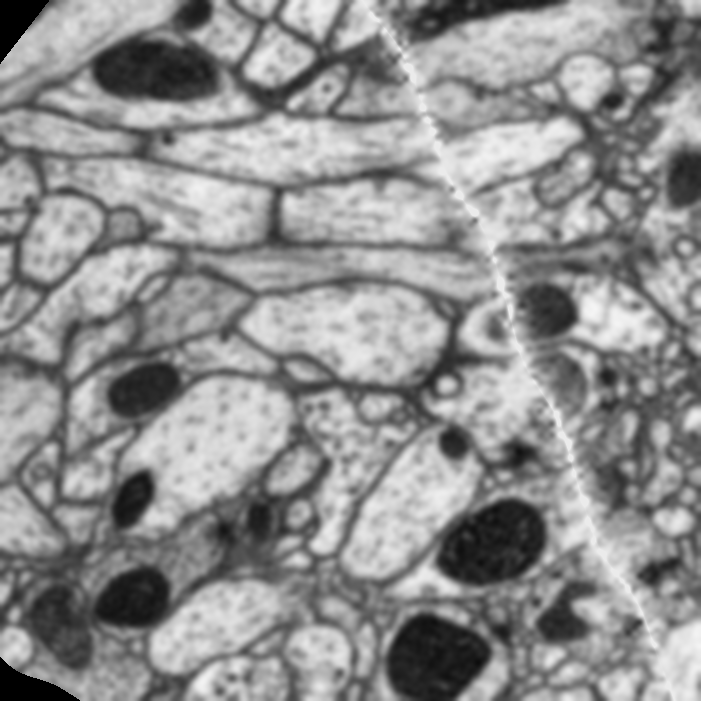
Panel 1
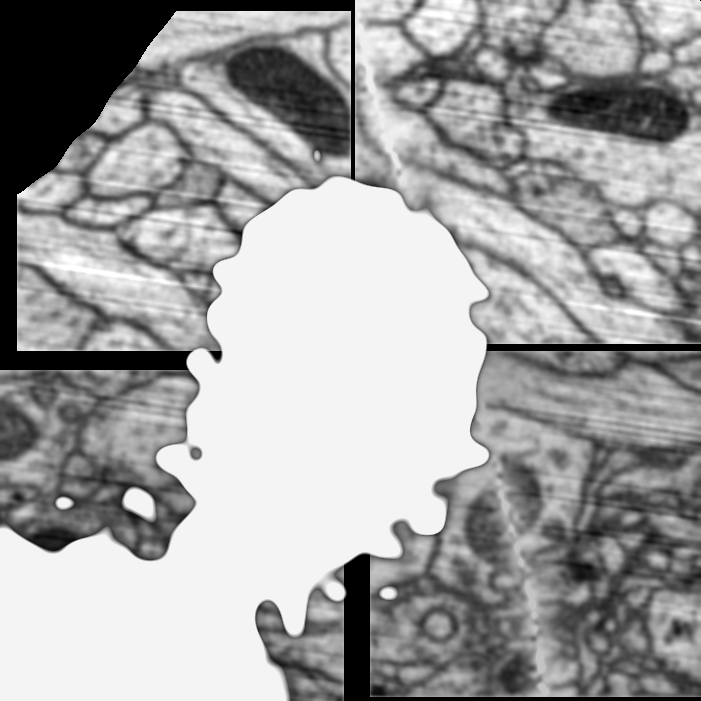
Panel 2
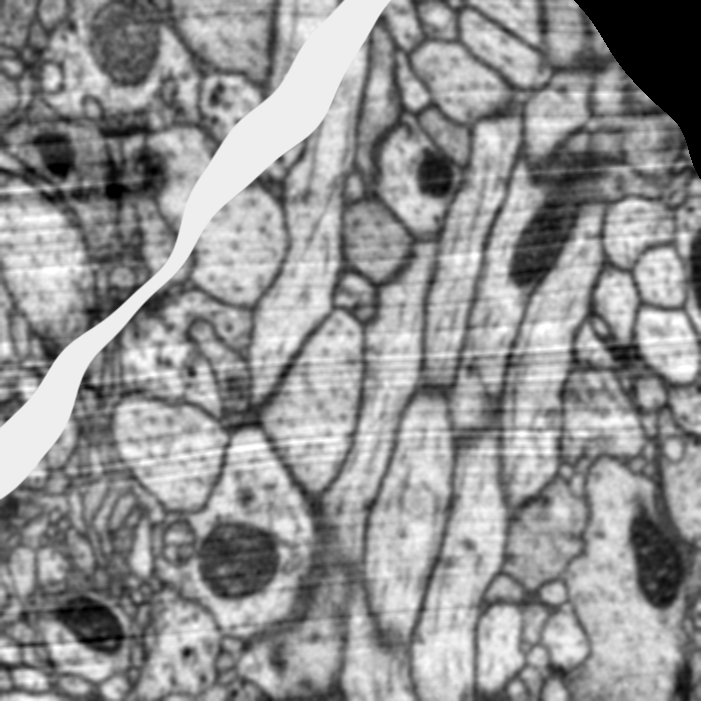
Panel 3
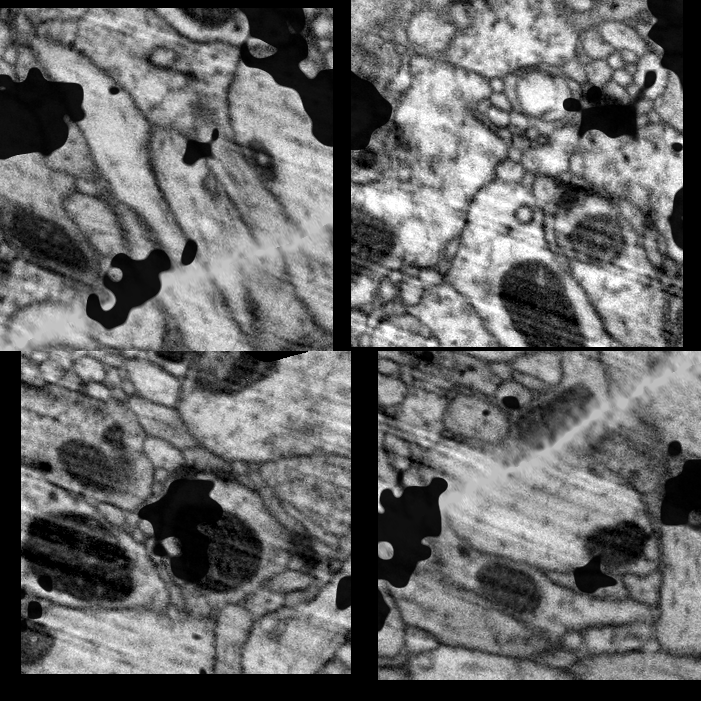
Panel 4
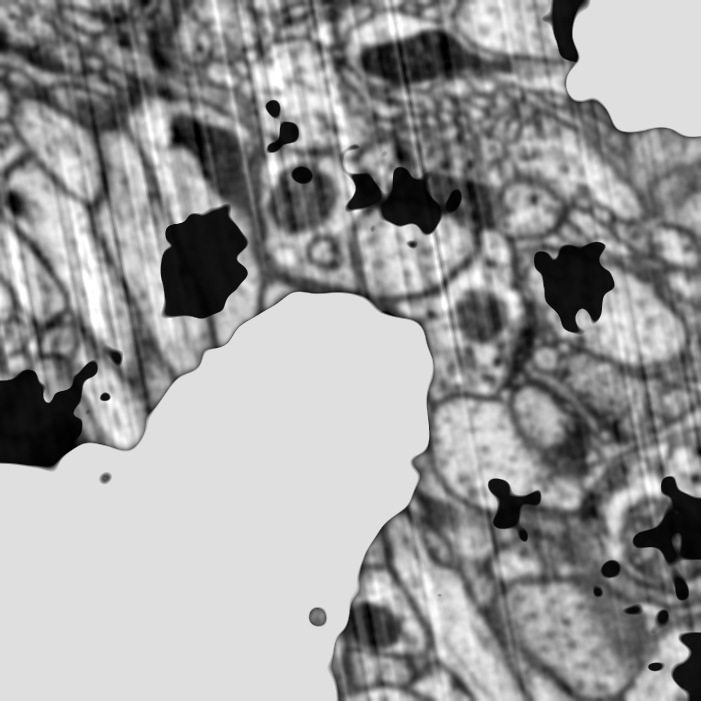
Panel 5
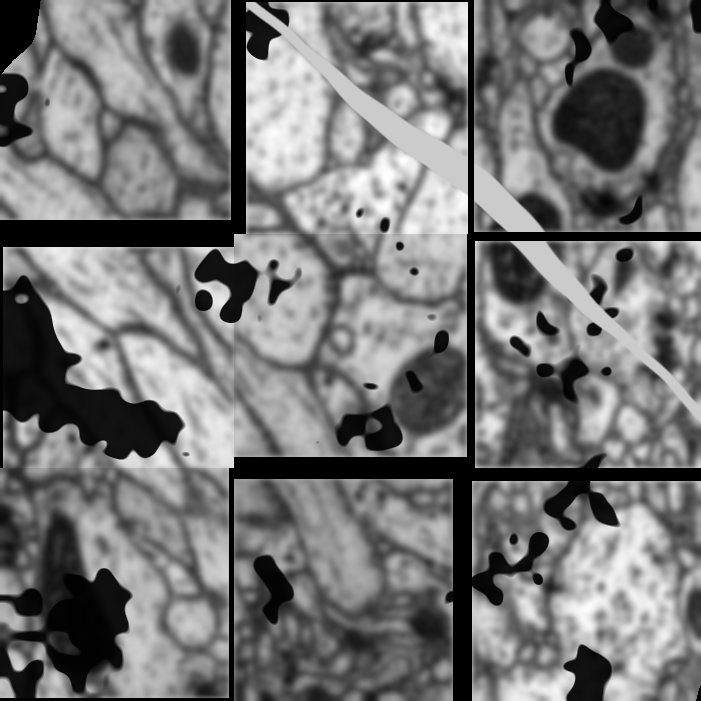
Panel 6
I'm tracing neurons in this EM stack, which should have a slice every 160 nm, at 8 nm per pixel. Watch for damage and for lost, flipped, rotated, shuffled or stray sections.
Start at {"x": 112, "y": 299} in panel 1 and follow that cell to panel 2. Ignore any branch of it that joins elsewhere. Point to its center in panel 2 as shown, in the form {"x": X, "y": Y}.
{"x": 195, "y": 237}

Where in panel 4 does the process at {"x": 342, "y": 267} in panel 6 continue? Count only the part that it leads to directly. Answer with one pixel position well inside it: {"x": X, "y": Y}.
{"x": 388, "y": 391}

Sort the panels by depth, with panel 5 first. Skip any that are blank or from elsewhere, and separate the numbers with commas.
5, 3, 2, 6, 1, 4

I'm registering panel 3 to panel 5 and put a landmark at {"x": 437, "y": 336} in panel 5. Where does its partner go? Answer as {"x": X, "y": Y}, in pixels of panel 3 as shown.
{"x": 209, "y": 368}

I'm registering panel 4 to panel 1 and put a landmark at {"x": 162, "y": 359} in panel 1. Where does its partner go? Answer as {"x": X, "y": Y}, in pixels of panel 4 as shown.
{"x": 470, "y": 587}

